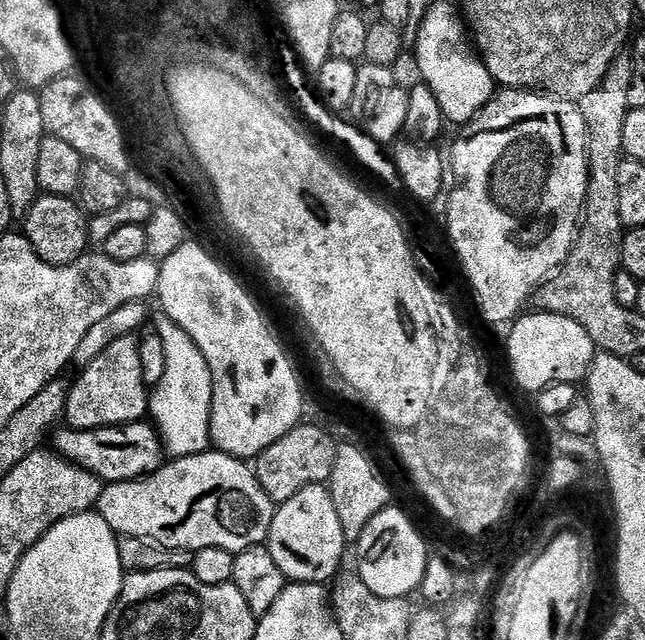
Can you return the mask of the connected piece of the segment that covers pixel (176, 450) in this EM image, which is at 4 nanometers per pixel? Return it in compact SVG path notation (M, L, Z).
M157 315L154 332L160 336L162 347L165 351L165 373L159 385L153 387L150 392L150 420L161 440L167 455L172 458L181 456L197 456L200 452L209 451L212 444L212 375L210 366L198 350L198 346L192 340L191 334L182 326L178 326L168 316Z

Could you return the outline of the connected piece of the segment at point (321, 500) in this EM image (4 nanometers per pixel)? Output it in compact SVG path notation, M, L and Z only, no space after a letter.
M322 484L306 486L306 490L298 490L294 498L279 505L266 546L270 550L270 558L278 562L278 570L282 570L285 581L323 585L327 585L328 580L335 581L346 541L342 534L342 521L338 519L338 509L334 507L334 498L327 487Z

